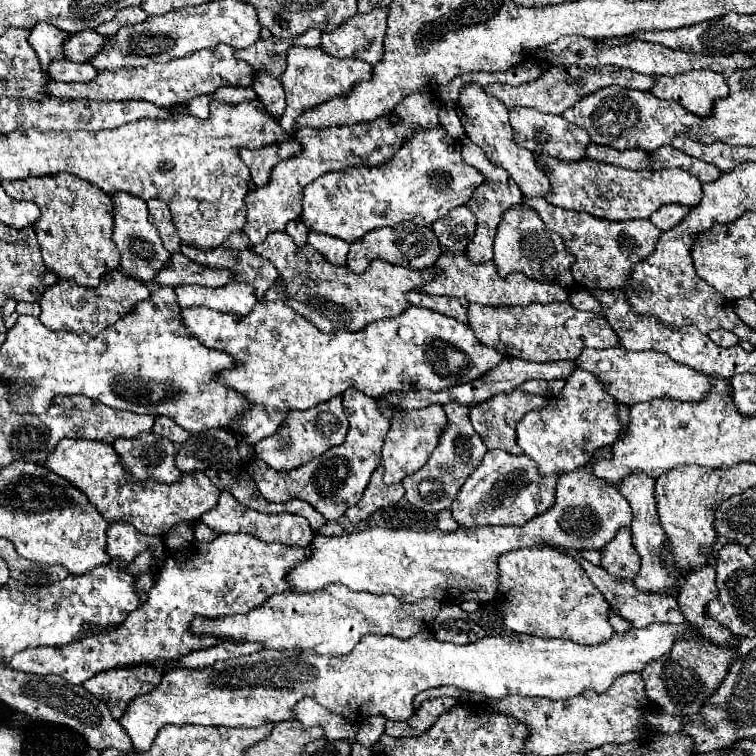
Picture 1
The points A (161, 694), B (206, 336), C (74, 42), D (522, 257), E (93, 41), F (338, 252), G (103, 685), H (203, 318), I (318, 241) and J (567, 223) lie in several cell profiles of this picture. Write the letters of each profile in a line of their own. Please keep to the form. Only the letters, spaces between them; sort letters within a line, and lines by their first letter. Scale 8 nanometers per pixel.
A
B H
C E
D
F I
G
J

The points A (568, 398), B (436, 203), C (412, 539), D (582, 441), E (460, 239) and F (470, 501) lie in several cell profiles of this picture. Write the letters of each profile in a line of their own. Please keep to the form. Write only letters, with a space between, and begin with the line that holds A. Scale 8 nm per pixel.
A D
B
C
E
F

